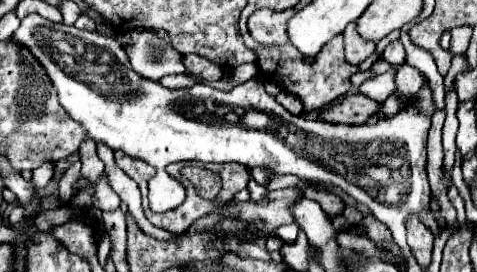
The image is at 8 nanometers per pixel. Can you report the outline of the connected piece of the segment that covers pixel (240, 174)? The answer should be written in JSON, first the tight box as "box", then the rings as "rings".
{"box":[202,163,248,205],"rings":[[[202,163],[206,169],[212,169],[214,173],[220,173],[222,177],[222,191],[220,191],[220,205],[228,203],[238,191],[242,191],[248,185],[248,167],[240,163]]]}

